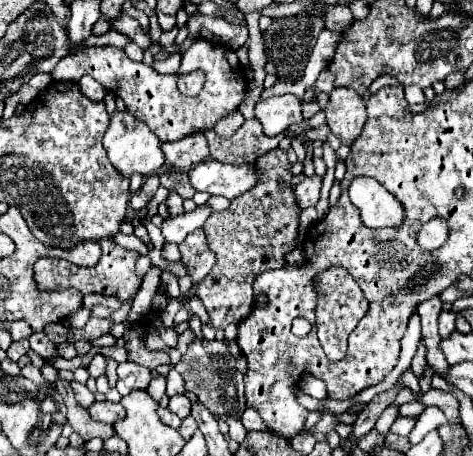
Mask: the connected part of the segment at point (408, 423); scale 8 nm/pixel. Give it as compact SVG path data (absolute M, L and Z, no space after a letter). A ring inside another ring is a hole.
M397 417L391 431L398 432L398 435L408 436L415 427L415 421L417 421L417 417Z

